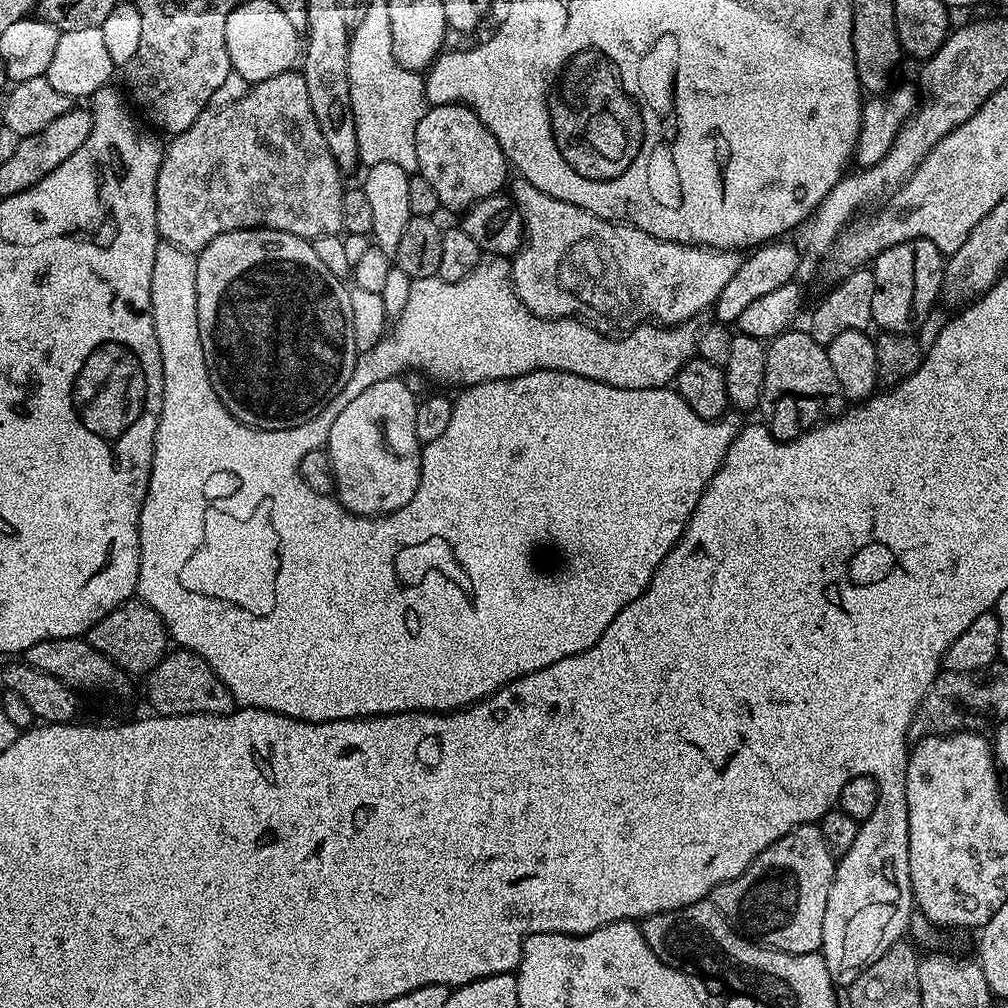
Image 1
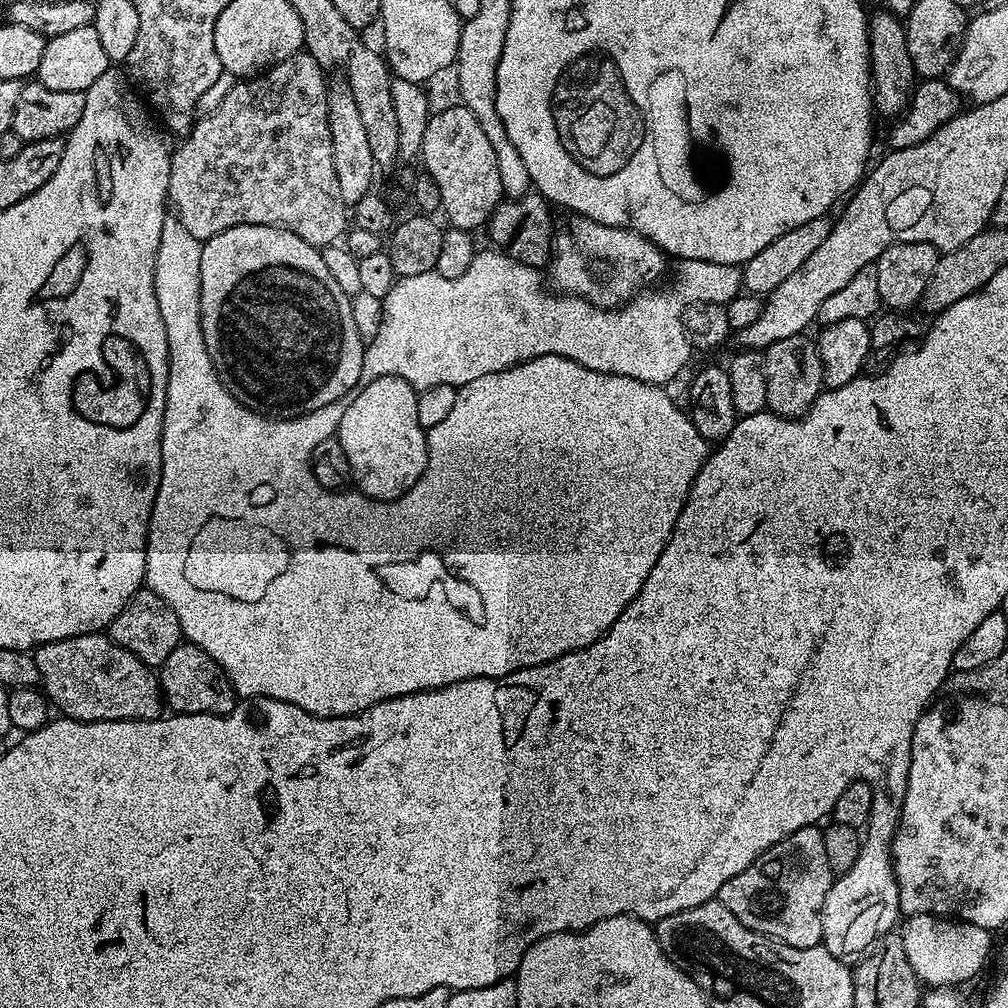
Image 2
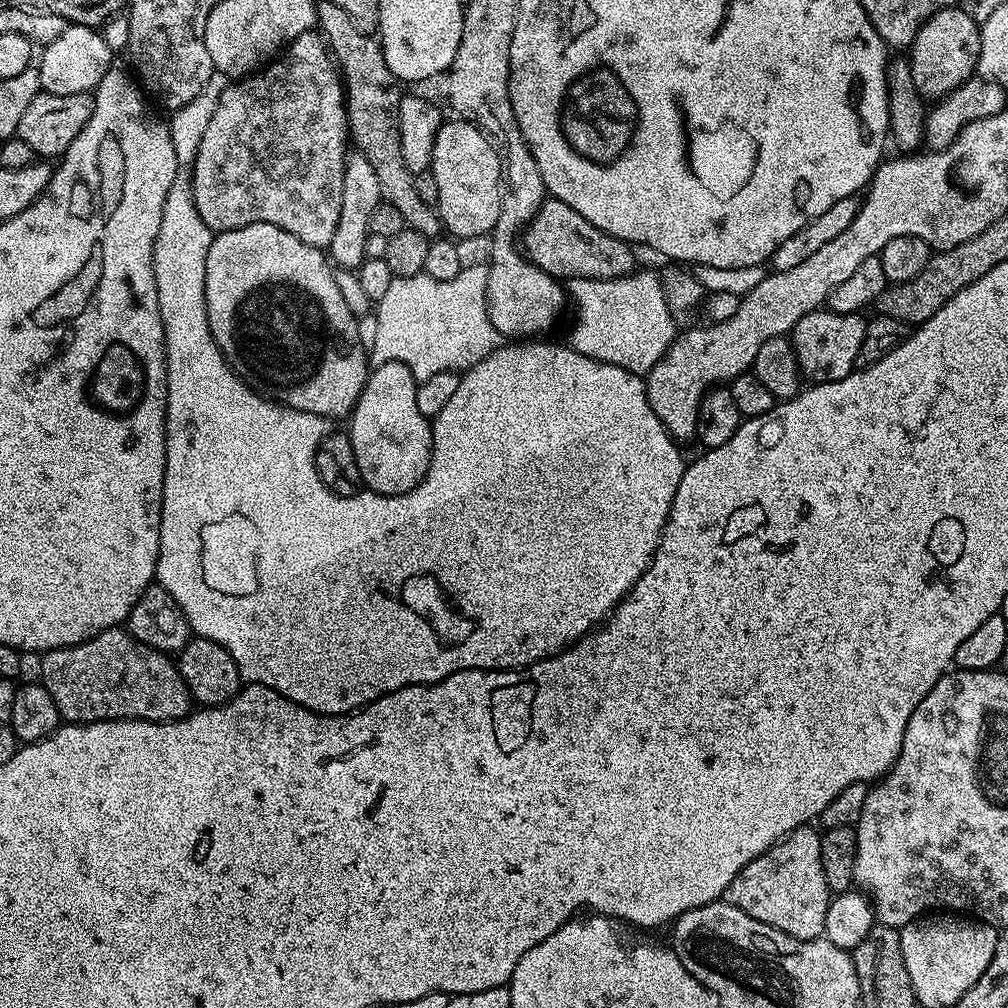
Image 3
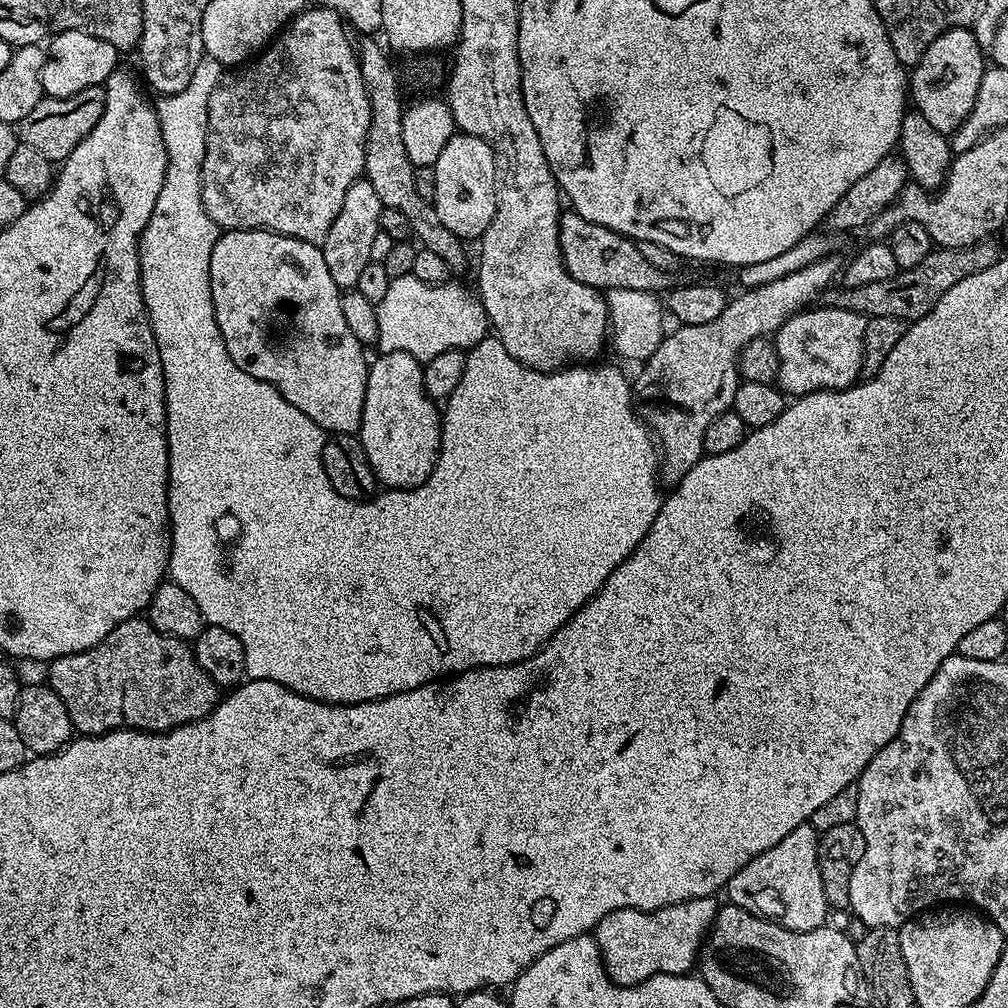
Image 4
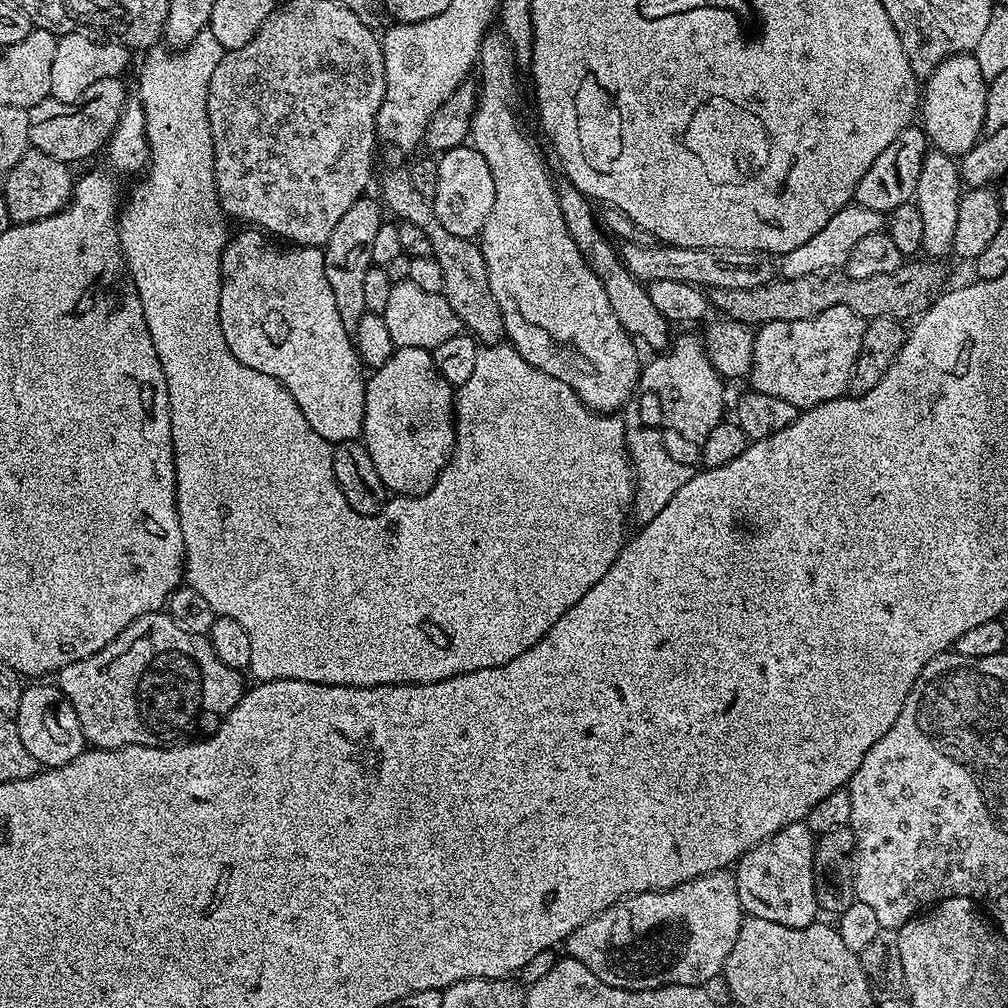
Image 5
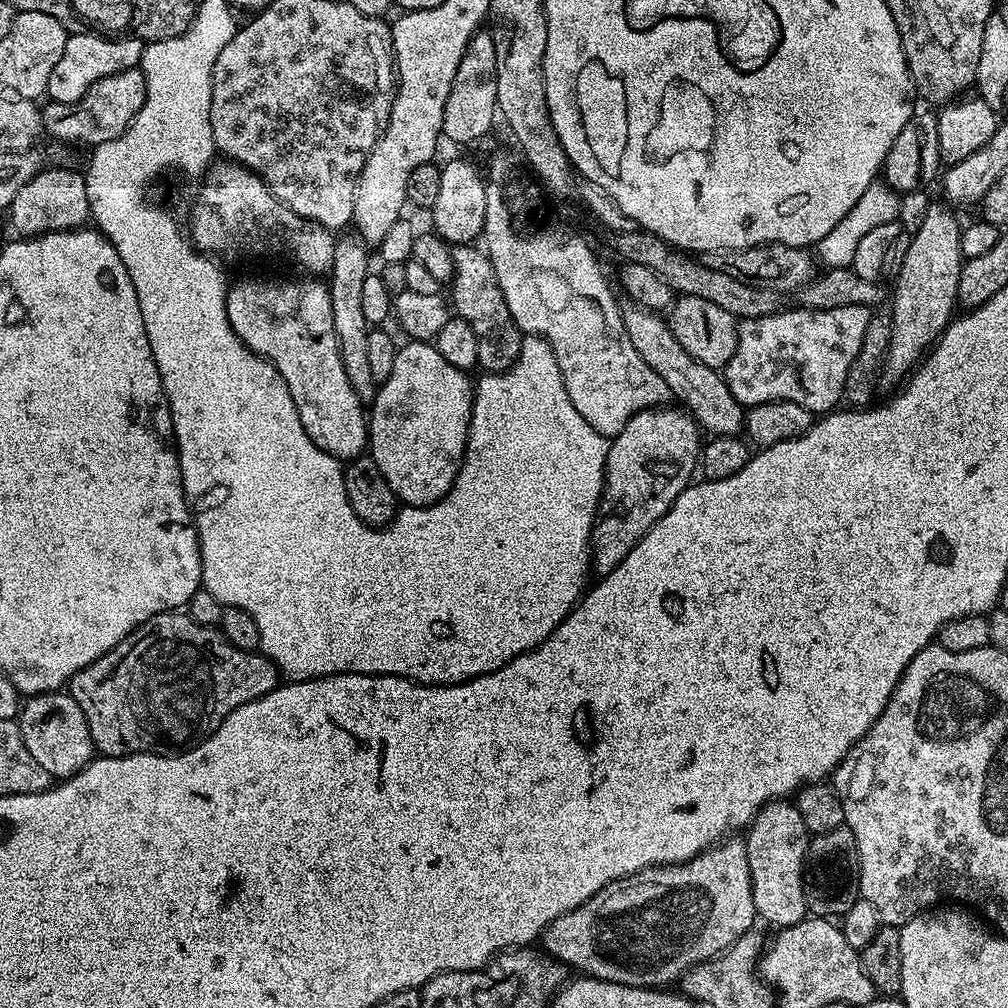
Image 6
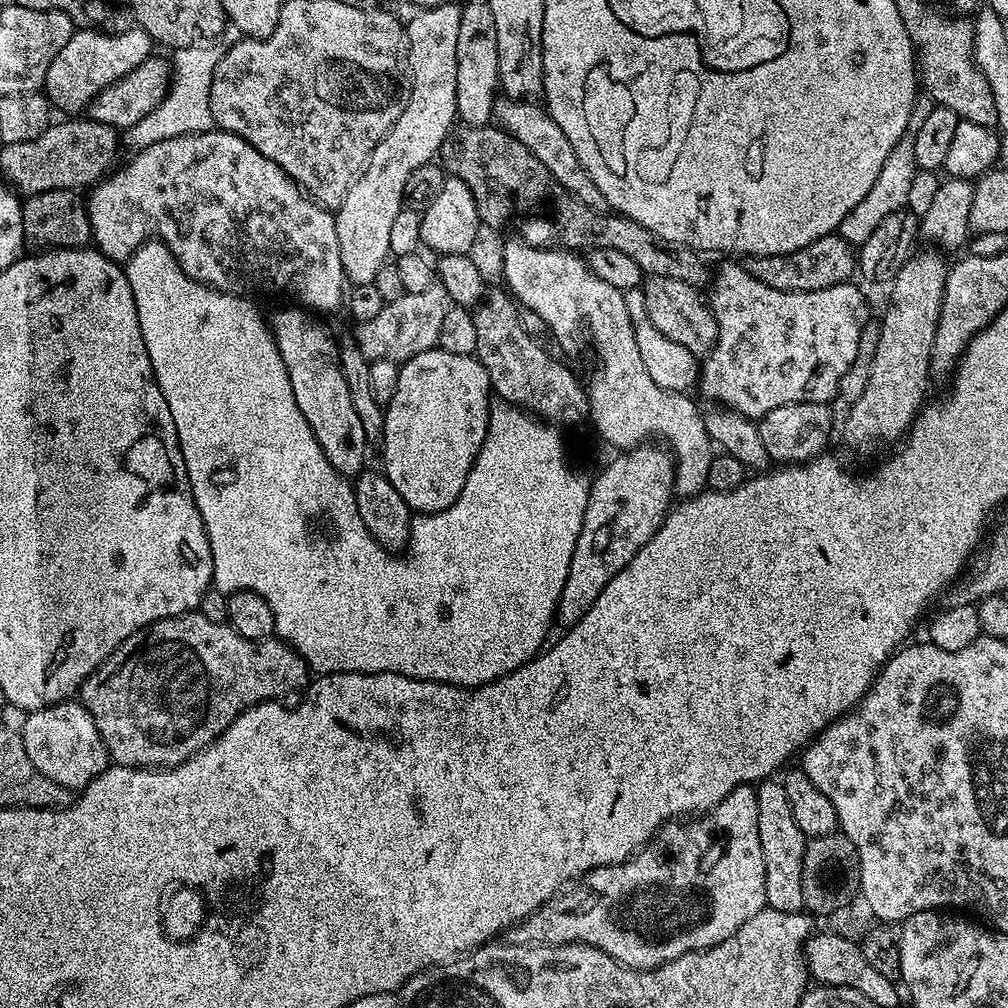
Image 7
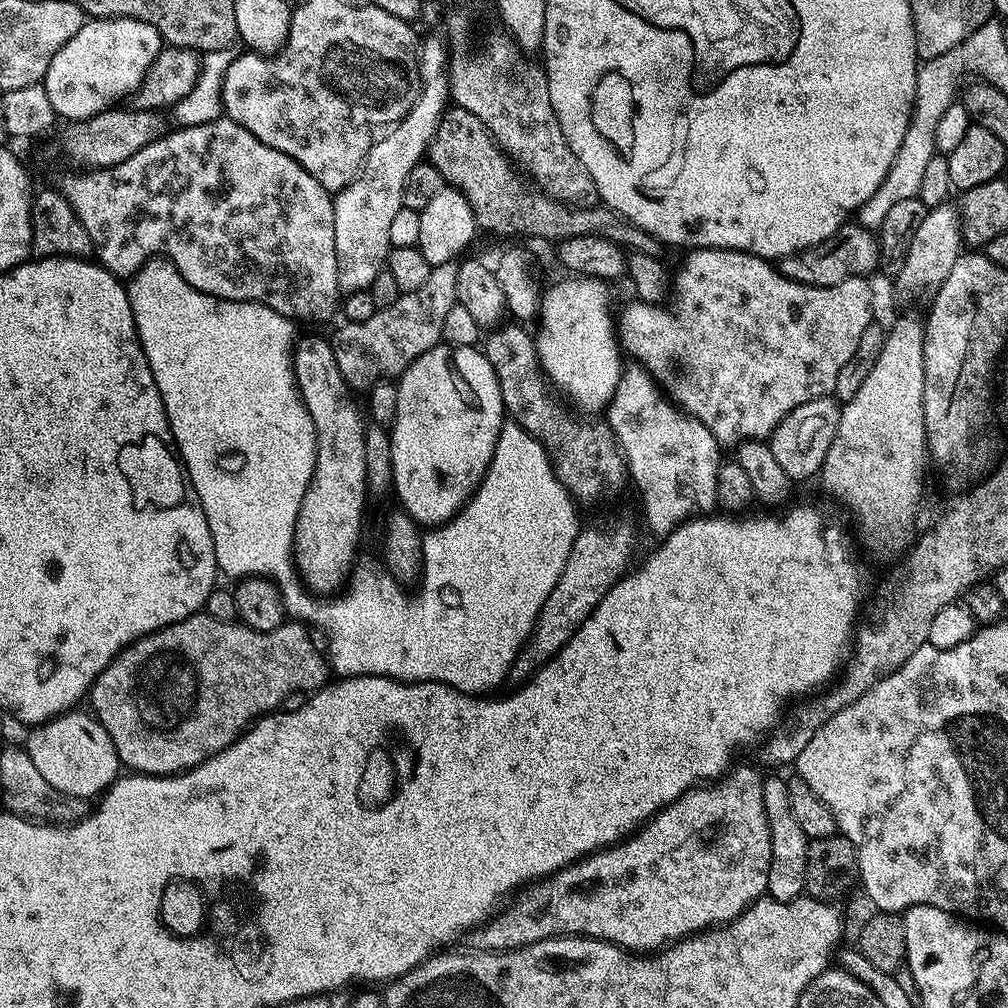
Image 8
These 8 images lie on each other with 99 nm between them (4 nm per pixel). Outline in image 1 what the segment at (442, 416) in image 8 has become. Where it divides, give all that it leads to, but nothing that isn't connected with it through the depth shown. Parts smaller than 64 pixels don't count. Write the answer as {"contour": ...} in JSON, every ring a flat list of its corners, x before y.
{"contour":[[403,379,373,380,358,398,353,398,334,418,334,426,330,426,330,434,326,441,326,451,334,466,336,479,335,499,342,507,356,516,387,516,388,513,406,506,410,498,414,498,414,490,418,490,420,481,420,454,422,443,415,434,414,414,418,396,404,385]]}

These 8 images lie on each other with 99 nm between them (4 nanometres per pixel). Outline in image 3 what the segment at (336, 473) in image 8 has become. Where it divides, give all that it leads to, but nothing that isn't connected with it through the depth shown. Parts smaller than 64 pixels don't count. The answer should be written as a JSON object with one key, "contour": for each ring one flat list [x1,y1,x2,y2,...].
{"contour":[[251,224,250,226,242,226,238,230,213,235,210,254,206,254,204,297,206,298,206,314,208,315,210,334,217,346,220,347,220,352,228,361,228,365,232,367,233,372,241,380,257,390,264,390,268,384,269,390,267,389,267,391,269,393,276,392,272,393,275,399,294,410,318,414,325,418,333,418,332,416,347,417,351,413,353,406,356,405,362,394,365,382,368,380,370,360,368,364,367,358,364,357,365,345,358,338,358,330,356,329,358,318,352,313,350,306,346,306,346,298,342,298,342,290,338,290,333,265,321,249,294,238,294,234,290,234,273,224]]}

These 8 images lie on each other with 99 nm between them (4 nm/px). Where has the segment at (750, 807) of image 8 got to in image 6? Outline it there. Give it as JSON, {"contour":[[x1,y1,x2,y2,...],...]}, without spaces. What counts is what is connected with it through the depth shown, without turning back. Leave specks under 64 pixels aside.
{"contour":[[740,838,725,839,684,864,661,864,644,868,612,881,598,890,594,898,562,914,547,928,542,937,543,951,553,961,569,969,577,968,577,973,615,984,660,988,671,985,668,984,671,980,679,981,693,966,704,964,720,953,727,952,739,936,743,936,755,925,752,923,757,923,748,845,743,839,736,839]]}

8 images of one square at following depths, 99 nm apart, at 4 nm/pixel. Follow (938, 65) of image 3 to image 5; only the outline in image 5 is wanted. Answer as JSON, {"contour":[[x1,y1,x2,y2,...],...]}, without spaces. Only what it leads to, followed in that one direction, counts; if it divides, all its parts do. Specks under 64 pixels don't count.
{"contour":[[972,54,947,56,926,77,918,105,918,120,935,151,959,158,965,156,980,141,985,133,987,93,988,84,980,69,979,59]]}

